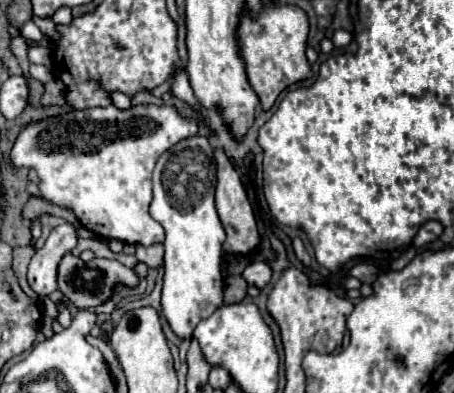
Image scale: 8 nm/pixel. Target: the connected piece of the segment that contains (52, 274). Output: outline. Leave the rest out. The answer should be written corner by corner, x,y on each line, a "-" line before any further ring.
63,223
63,225
55,227
51,231
49,239
45,241
45,245
35,251
35,255
29,263
27,281
39,297
47,297
59,289
57,287
59,261
75,245
77,245
77,227
71,223

